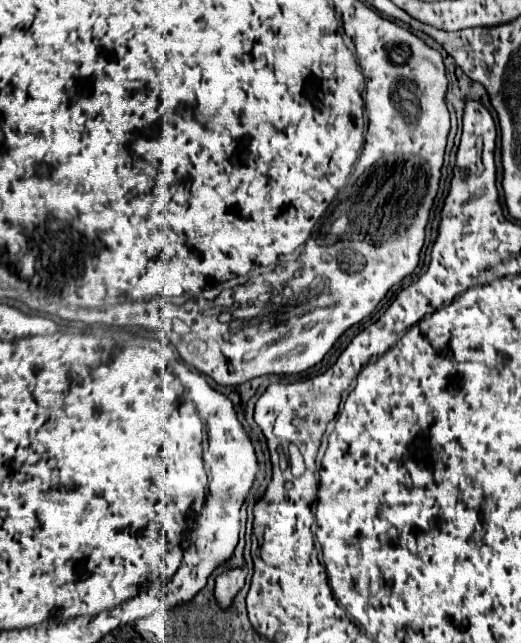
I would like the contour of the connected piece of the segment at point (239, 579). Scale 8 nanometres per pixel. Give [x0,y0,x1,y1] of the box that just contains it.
[214,568,244,610]

